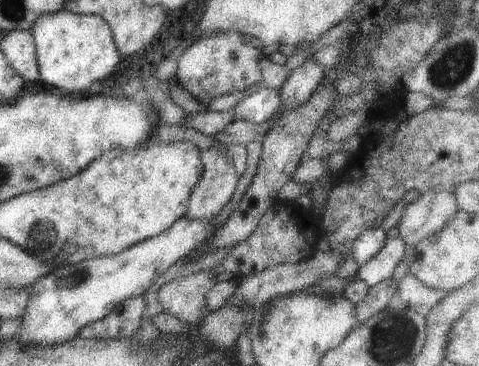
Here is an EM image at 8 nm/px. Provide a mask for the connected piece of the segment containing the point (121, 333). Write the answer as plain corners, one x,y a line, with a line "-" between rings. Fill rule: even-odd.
145,296
127,299
103,320
85,325
77,335
92,339
132,338
140,329
140,321
144,321
146,305

